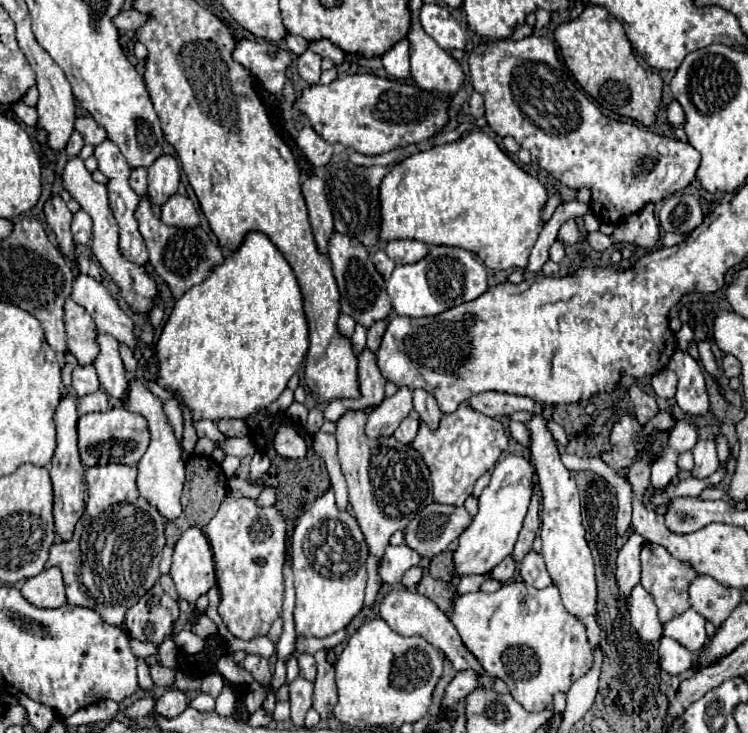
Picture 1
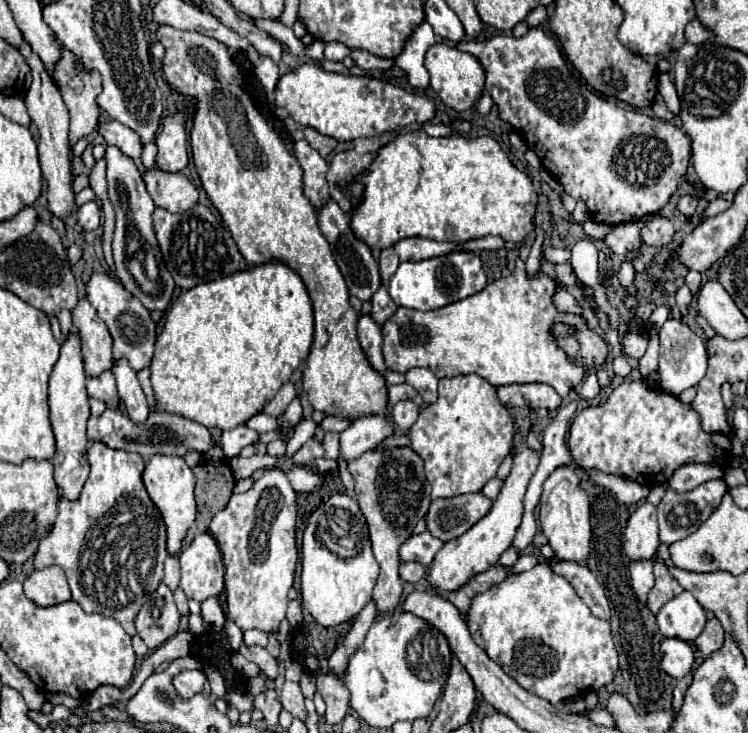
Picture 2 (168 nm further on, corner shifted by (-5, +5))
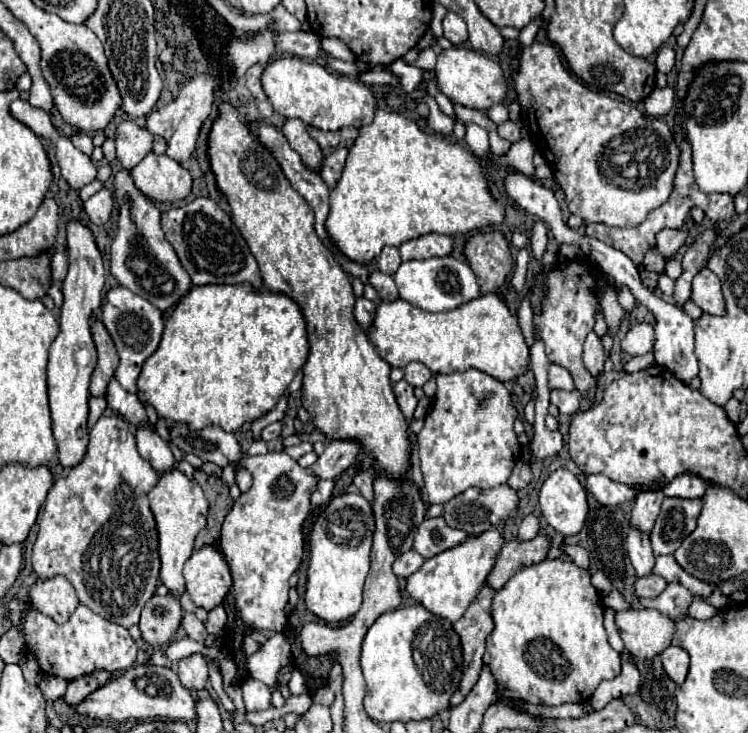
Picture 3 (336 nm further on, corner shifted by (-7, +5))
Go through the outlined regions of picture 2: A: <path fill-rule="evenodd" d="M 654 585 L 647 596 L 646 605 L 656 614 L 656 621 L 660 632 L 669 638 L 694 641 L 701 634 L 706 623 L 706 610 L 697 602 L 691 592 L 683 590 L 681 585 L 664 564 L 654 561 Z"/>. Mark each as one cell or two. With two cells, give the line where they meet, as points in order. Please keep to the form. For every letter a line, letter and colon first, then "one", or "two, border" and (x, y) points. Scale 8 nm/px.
A: two, border (683, 590), (673, 595), (657, 611), (656, 615)

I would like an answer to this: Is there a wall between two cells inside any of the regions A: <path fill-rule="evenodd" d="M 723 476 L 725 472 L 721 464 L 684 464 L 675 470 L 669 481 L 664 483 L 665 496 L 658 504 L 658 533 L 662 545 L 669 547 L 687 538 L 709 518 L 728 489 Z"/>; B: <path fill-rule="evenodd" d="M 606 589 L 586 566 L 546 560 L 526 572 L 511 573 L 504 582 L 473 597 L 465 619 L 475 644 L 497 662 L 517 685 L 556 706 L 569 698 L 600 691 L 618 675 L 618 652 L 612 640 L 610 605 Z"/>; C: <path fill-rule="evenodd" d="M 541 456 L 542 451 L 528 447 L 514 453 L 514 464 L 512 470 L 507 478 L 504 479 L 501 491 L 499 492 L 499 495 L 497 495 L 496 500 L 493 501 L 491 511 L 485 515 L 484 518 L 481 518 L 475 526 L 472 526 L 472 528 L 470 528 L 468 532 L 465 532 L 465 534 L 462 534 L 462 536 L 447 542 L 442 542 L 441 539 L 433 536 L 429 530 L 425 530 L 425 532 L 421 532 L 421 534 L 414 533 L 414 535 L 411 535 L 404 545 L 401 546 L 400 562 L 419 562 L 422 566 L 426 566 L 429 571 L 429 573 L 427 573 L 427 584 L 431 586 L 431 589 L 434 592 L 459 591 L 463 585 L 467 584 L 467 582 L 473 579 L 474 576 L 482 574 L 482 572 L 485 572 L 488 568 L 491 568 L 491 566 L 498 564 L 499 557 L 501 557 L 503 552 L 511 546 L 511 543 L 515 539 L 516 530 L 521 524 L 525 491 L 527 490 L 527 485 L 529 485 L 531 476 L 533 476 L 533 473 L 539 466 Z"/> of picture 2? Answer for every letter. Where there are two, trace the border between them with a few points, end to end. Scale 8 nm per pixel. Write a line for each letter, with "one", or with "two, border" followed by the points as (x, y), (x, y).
A: two, border (722, 479), (709, 479), (695, 489), (681, 493), (671, 489), (666, 482)
B: two, border (545, 563), (572, 585), (578, 597), (597, 617), (609, 621)
C: two, border (444, 542), (432, 557), (428, 568)

